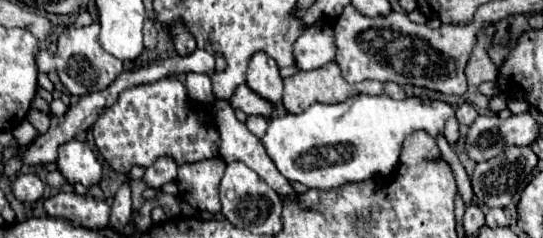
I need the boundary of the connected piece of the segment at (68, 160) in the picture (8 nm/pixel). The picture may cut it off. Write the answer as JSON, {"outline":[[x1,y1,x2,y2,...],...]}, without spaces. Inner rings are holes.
{"outline":[[68,141,58,149,58,169,68,179,68,183,82,183,84,187,94,187,104,179,102,163,96,159,94,151,82,141]]}

